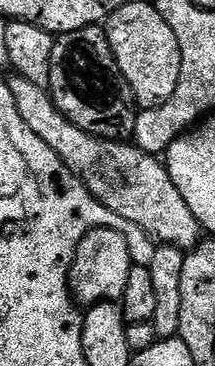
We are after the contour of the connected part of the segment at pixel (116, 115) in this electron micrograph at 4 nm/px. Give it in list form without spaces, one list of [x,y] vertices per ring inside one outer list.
[[[101,25],[55,37],[48,89],[56,108],[76,128],[98,138],[133,139],[140,113],[138,99],[128,80],[124,80],[120,64],[116,64],[116,56],[112,56],[112,48]]]

